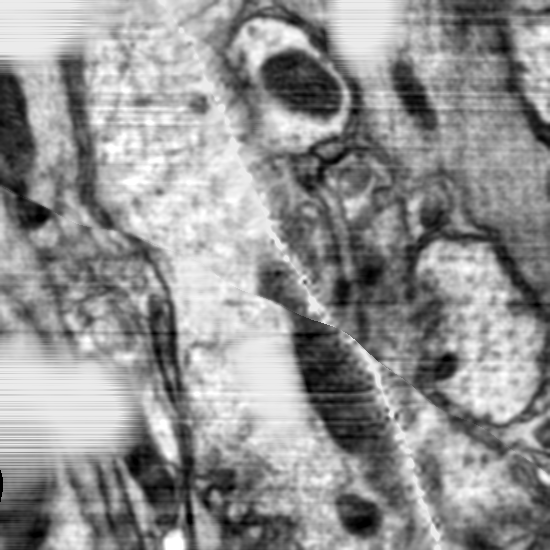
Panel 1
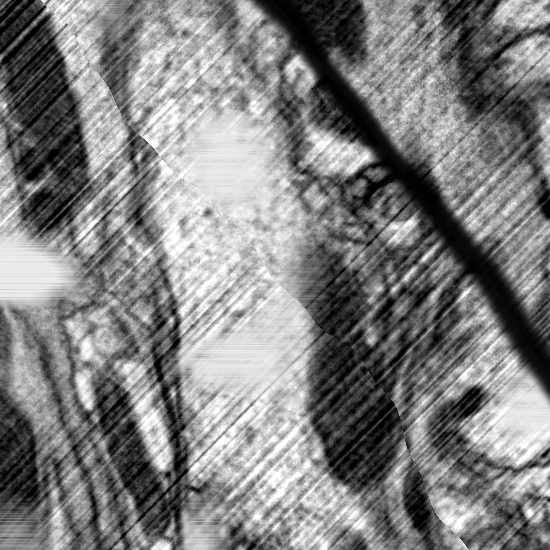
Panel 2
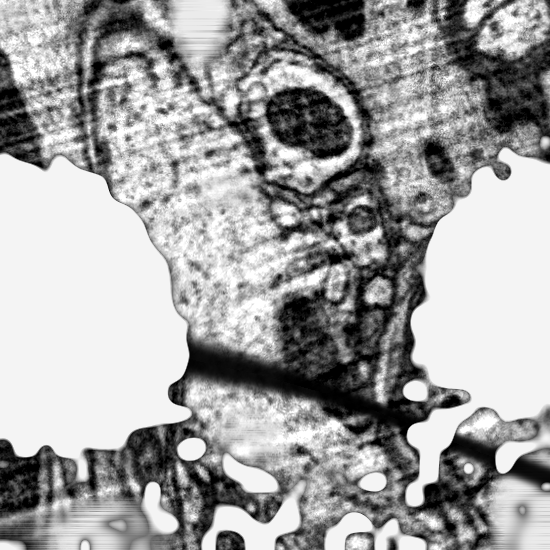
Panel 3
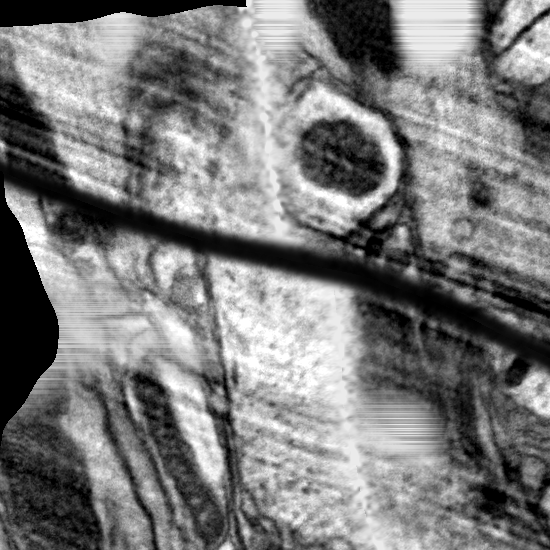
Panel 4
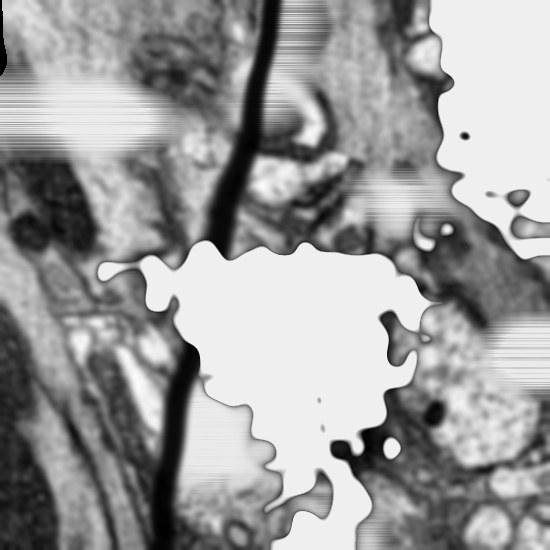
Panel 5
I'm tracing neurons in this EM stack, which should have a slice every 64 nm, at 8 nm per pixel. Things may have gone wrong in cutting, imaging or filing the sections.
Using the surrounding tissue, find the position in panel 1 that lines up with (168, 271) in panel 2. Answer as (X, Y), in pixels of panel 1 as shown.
(157, 263)

